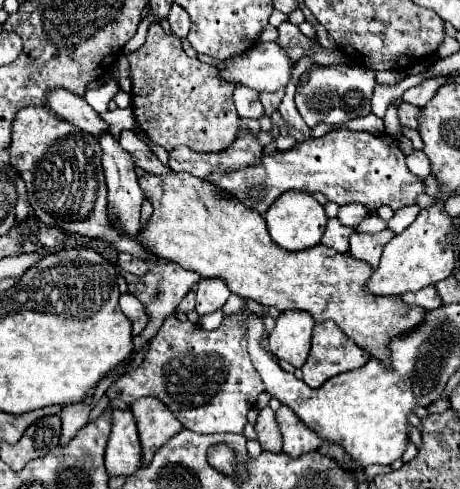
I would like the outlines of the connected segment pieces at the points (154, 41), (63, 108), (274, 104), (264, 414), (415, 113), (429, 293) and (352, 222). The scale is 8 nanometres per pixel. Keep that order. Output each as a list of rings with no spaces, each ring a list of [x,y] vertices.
[[[152,22],[150,28],[148,28],[148,36],[146,36],[144,46],[140,46],[140,48],[134,50],[134,52],[130,52],[130,54],[128,54],[128,62],[130,62],[132,110],[134,110],[134,116],[136,116],[136,120],[140,122],[140,126],[146,130],[146,134],[148,134],[158,146],[162,146],[162,148],[168,150],[168,152],[172,152],[172,150],[178,148],[178,146],[188,146],[188,148],[194,150],[194,152],[204,152],[204,154],[206,154],[206,152],[222,152],[224,148],[228,148],[228,146],[232,144],[232,140],[236,138],[236,132],[238,132],[238,128],[240,128],[240,118],[238,118],[236,108],[234,108],[234,102],[232,102],[234,84],[232,84],[232,82],[226,82],[224,78],[220,78],[220,74],[218,74],[218,70],[216,70],[214,66],[204,64],[204,62],[200,62],[198,58],[190,58],[190,56],[182,50],[182,44],[180,44],[180,40],[178,40],[174,34],[166,34],[158,22]]]
[[[54,88],[46,94],[46,104],[66,122],[74,124],[80,130],[86,130],[94,136],[98,136],[100,132],[108,130],[108,126],[104,124],[104,120],[98,116],[96,110],[92,110],[88,106],[88,102],[80,96],[76,96],[70,90],[64,88]]]
[[[262,92],[262,94],[260,94],[260,102],[264,104],[266,116],[272,116],[272,112],[276,112],[276,110],[278,110],[278,106],[280,106],[282,98],[284,98],[284,96],[272,96],[272,94],[266,94],[266,92]]]
[[[270,406],[260,410],[258,422],[256,422],[256,432],[258,432],[258,442],[260,442],[262,450],[268,450],[268,452],[280,452],[282,450],[280,426],[278,426],[276,416],[274,416]]]
[[[408,102],[398,104],[398,118],[400,118],[400,124],[404,128],[418,130],[418,116],[420,116],[420,108],[418,106],[408,104]]]
[[[428,286],[428,288],[422,288],[422,290],[418,290],[418,292],[406,292],[406,294],[402,294],[400,296],[406,304],[414,304],[414,306],[420,306],[420,308],[424,308],[424,310],[434,310],[436,306],[440,306],[442,304],[442,300],[440,300],[440,296],[438,296],[438,292],[434,290],[434,286]]]
[[[346,204],[346,206],[340,208],[338,218],[340,218],[342,224],[356,228],[368,214],[370,214],[370,210],[364,204]]]

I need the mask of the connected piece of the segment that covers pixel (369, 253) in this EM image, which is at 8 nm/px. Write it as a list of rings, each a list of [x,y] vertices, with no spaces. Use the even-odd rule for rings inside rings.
[[[382,230],[376,234],[366,234],[366,232],[354,232],[350,236],[350,256],[368,262],[372,268],[378,266],[382,248],[386,246],[386,242],[394,238],[392,230]]]

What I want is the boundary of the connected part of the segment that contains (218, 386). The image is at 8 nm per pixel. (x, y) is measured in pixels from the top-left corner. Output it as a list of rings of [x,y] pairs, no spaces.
[[[170,314],[160,326],[158,334],[152,338],[152,346],[144,358],[144,366],[132,374],[124,374],[120,382],[114,382],[108,388],[110,400],[122,400],[132,404],[142,396],[156,396],[166,402],[166,406],[176,414],[176,418],[184,424],[184,428],[198,434],[242,434],[246,426],[246,414],[256,404],[258,394],[264,390],[262,378],[256,374],[244,338],[240,338],[240,326],[232,326],[232,322],[222,322],[220,328],[208,332],[198,324],[180,322],[174,314]]]

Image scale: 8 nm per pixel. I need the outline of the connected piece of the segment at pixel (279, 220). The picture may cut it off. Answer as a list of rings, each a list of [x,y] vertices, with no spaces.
[[[284,192],[264,214],[266,224],[268,224],[268,232],[272,236],[272,240],[284,248],[284,250],[308,250],[316,244],[320,244],[320,238],[326,230],[328,224],[328,216],[324,212],[324,208],[314,200],[312,194],[306,192]]]

